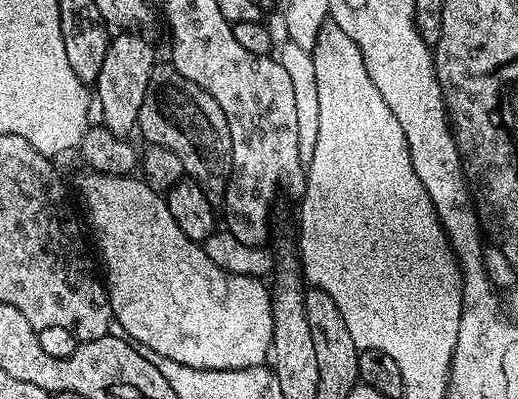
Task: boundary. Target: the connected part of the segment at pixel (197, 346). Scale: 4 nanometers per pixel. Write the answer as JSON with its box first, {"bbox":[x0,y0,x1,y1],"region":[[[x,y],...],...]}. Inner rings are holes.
{"bbox":[82,172,274,370],"region":[[[86,172],[82,178],[82,198],[106,261],[104,281],[114,322],[124,328],[129,341],[147,345],[160,356],[194,369],[238,370],[261,366],[267,361],[274,317],[265,281],[227,274],[213,263],[199,243],[180,232],[176,220],[172,220],[172,212],[168,212],[165,197],[137,177]]]}

